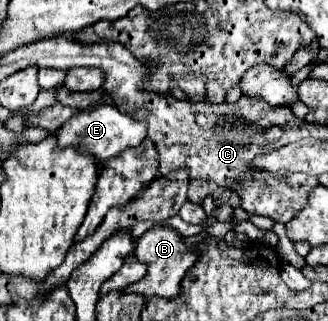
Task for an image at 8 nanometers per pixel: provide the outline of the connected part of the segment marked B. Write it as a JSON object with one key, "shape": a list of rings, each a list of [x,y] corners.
{"shape":[[[155,226],[153,230],[145,232],[141,238],[137,238],[137,248],[135,248],[135,256],[141,262],[149,264],[147,274],[125,288],[125,292],[139,292],[145,298],[149,296],[161,296],[161,298],[175,298],[181,290],[181,278],[185,276],[185,272],[197,262],[199,258],[199,244],[187,244],[185,236],[179,234],[175,228],[171,226]]]}

